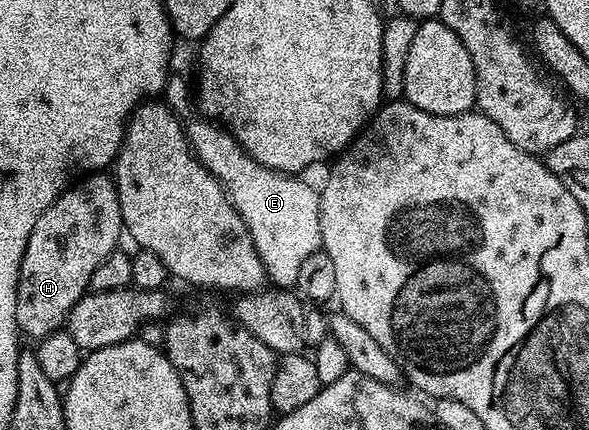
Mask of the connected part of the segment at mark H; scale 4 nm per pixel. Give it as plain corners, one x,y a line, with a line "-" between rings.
95,171
84,177
87,178
80,185
72,184
64,189
61,196
39,216
37,223
33,223
29,243
25,243
25,255
17,279
17,327
24,338
42,339
60,332
66,326
73,307
91,289
93,271
105,263
110,253
120,248
119,236
122,238
125,230
114,176

